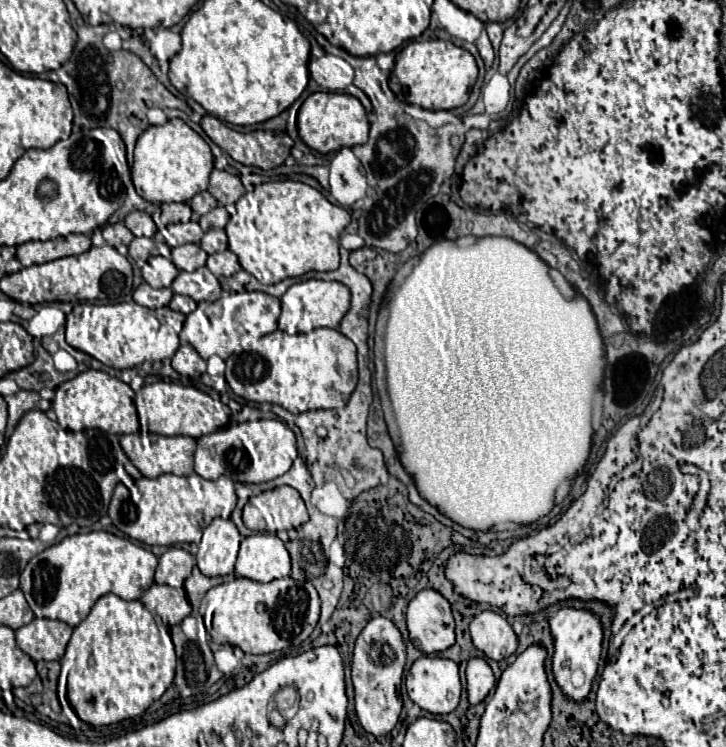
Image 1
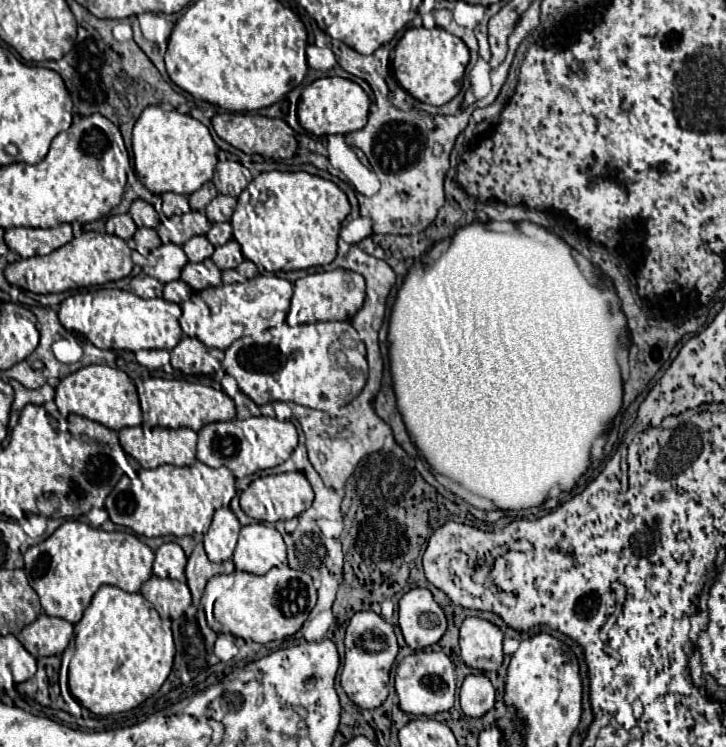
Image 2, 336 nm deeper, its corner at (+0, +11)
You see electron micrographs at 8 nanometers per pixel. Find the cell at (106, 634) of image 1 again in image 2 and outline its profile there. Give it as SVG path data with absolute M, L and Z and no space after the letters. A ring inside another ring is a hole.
M104 585L92 597L92 603L84 611L84 617L74 625L74 636L69 643L73 646L74 653L68 663L68 689L74 699L78 699L78 703L90 709L94 715L112 715L138 707L164 685L173 669L176 648L171 621L166 620L170 617L162 611L160 605L150 605L150 602L152 603L146 601L146 597L140 593L128 593L120 587Z

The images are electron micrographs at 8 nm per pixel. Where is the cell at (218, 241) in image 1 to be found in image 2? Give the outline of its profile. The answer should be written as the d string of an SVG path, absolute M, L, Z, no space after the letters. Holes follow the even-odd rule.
M214 223L206 237L210 239L210 243L212 243L214 247L224 245L226 241L232 239L232 227L230 227L230 223Z

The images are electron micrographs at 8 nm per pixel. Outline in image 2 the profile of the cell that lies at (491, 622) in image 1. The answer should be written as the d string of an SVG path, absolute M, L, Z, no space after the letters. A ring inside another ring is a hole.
M466 617L460 625L462 661L480 671L496 671L502 661L504 633L494 623L480 617Z

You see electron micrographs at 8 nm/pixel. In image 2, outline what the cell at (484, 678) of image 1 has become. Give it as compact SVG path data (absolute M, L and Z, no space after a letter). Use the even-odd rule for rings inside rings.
M472 673L464 679L460 687L460 705L468 717L482 717L494 707L494 687L484 673Z

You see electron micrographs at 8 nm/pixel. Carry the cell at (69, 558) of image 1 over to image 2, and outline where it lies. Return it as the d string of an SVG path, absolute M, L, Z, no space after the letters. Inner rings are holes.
M64 521L48 539L32 545L24 555L24 573L38 593L46 615L78 623L90 599L102 585L116 585L128 593L152 577L154 551L126 531L94 529L82 521Z

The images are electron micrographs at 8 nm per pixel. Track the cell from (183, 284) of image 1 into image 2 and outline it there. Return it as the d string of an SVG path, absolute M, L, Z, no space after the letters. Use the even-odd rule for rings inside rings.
M206 259L200 263L188 263L182 269L180 279L188 283L194 291L202 291L206 287L220 285L220 269L212 263L212 259Z

